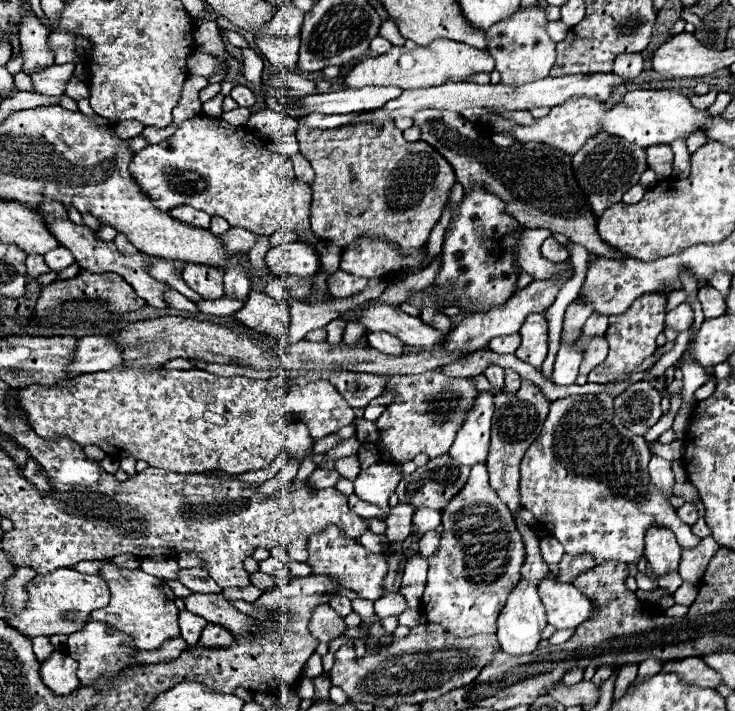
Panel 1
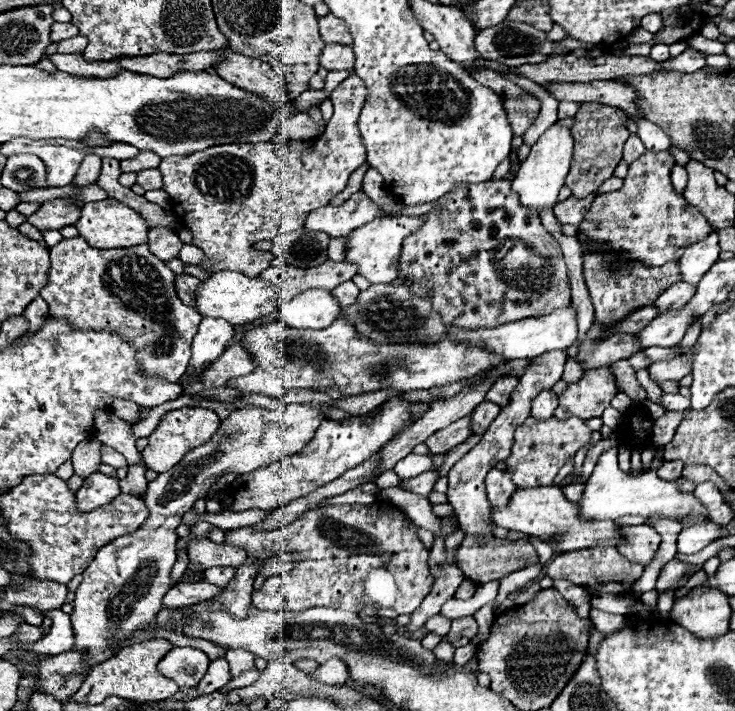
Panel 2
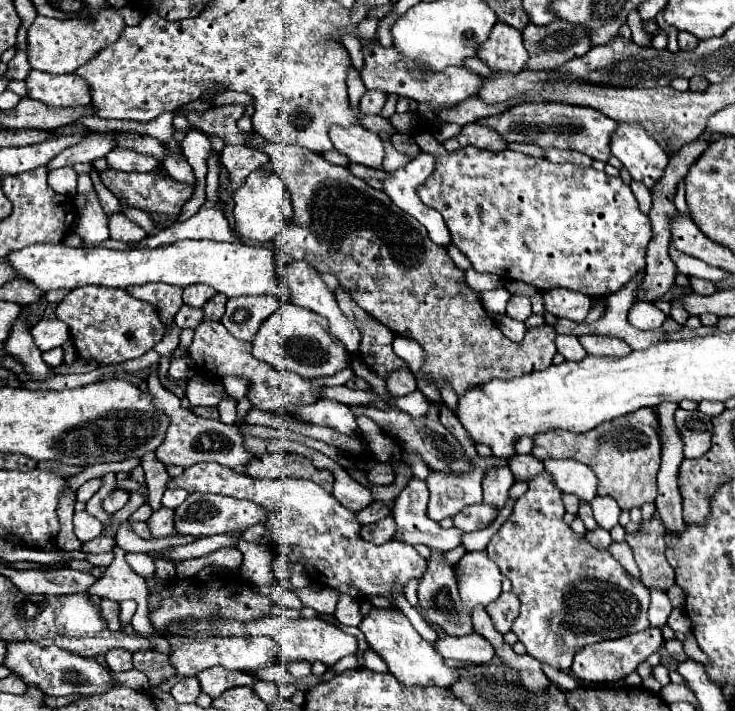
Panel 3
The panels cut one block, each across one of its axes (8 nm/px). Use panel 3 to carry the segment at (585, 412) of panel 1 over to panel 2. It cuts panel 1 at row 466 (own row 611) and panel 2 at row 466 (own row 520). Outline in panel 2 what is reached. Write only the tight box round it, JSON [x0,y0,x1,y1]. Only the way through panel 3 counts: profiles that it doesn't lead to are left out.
[504,418,592,488]

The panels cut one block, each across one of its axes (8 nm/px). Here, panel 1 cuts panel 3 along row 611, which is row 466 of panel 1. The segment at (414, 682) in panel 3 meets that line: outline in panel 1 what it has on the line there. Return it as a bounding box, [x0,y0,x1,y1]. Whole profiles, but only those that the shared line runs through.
[354,461,402,514]

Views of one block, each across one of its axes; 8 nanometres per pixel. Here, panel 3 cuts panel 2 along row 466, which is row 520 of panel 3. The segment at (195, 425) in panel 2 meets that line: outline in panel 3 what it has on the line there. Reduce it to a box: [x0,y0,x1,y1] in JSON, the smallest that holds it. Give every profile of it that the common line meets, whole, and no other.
[148,508,174,538]

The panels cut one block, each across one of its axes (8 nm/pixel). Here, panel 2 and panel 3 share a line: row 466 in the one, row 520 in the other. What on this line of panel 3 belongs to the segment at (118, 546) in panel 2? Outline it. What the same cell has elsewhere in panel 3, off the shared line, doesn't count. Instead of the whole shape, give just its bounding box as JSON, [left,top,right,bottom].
[174,494,264,536]

